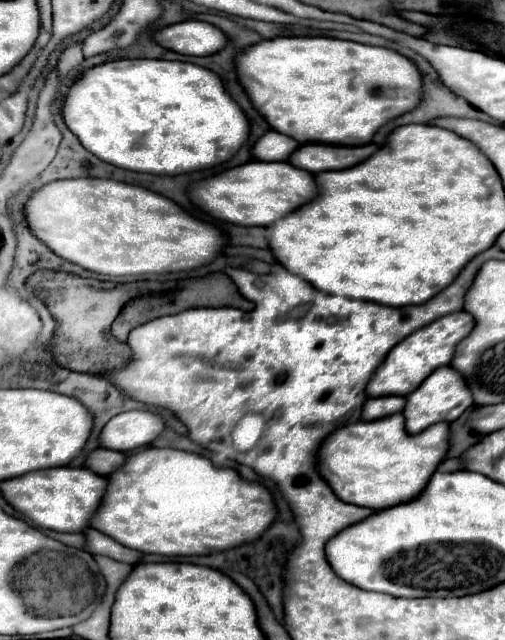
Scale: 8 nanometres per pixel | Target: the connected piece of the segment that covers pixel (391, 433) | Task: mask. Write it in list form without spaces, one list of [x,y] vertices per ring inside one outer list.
[[[400,413],[376,423],[356,421],[340,427],[320,447],[320,473],[332,485],[332,491],[346,503],[386,509],[416,499],[436,473],[450,449],[450,427],[448,423],[436,423],[420,435],[408,435]]]

